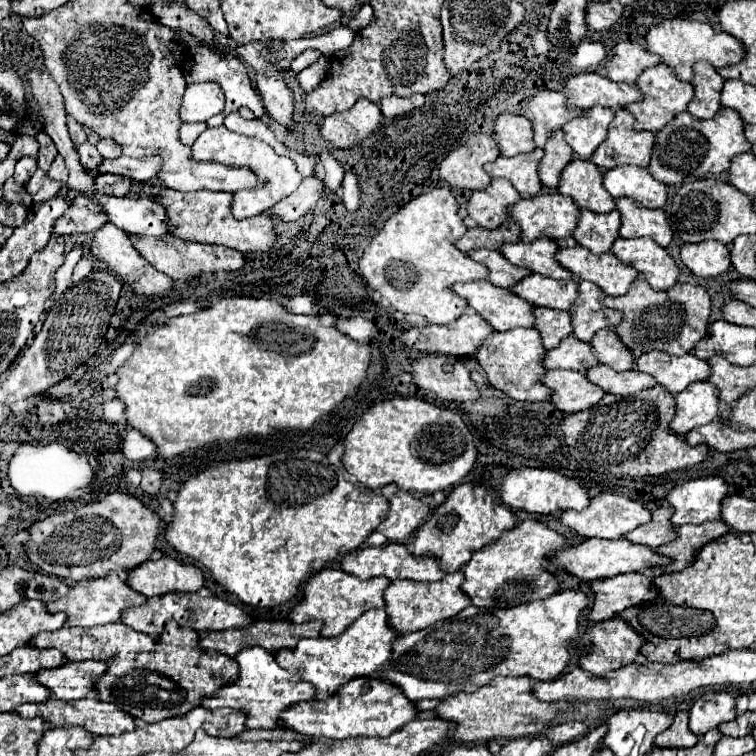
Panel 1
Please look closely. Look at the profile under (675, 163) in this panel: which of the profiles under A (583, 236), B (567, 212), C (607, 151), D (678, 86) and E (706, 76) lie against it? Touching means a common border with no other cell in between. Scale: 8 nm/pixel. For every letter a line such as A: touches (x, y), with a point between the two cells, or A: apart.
A: apart
B: apart
C: touches (651, 150)
D: touches (669, 120)
E: touches (702, 119)

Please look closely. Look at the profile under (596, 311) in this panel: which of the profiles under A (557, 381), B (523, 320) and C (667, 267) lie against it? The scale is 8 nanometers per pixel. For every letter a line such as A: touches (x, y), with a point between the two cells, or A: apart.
A: apart
B: apart
C: apart

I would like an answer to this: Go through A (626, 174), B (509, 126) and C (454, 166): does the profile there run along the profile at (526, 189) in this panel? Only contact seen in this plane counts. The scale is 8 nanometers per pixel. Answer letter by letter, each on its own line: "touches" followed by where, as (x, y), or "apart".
A: apart
B: touches (518, 154)
C: touches (489, 162)

